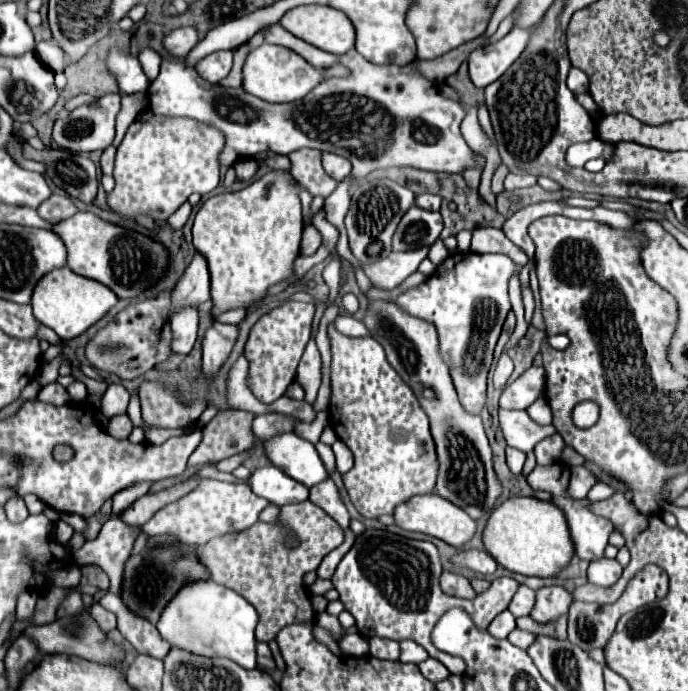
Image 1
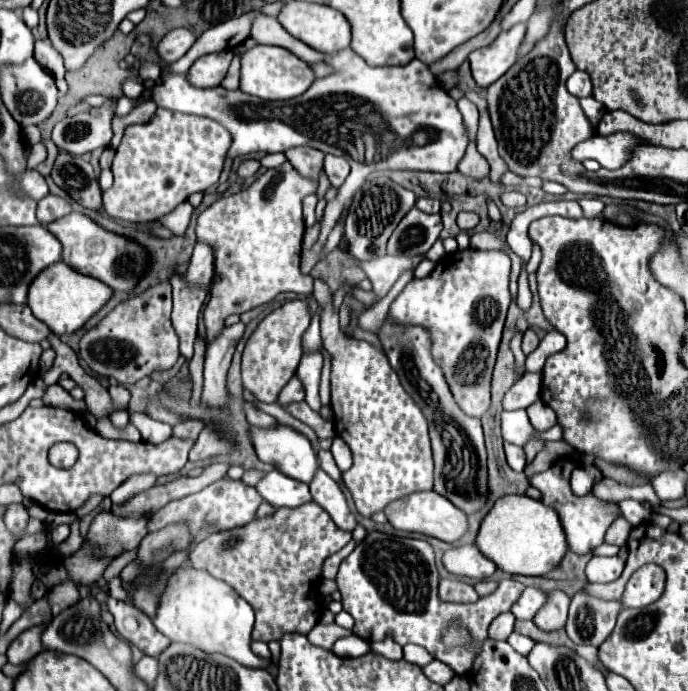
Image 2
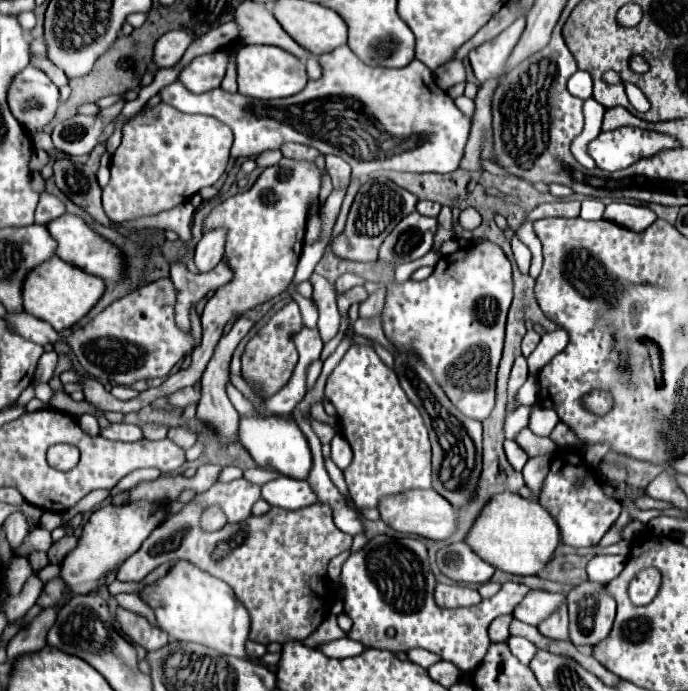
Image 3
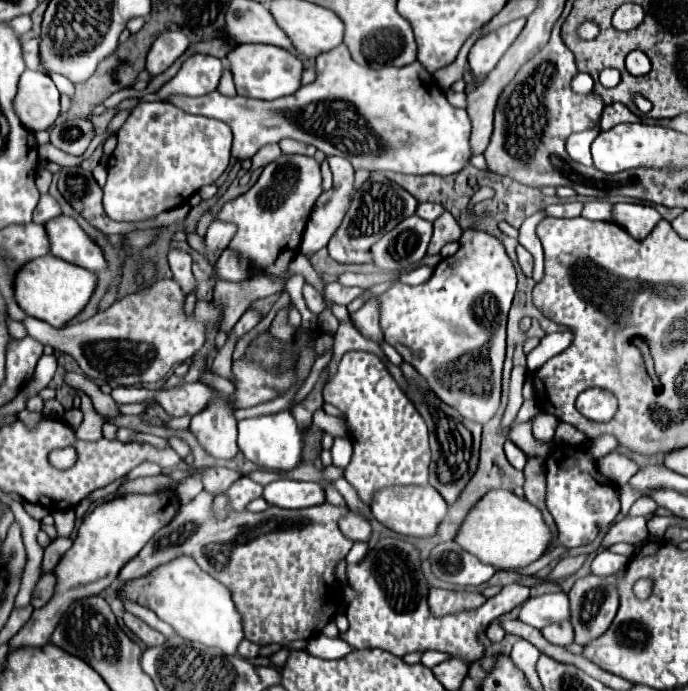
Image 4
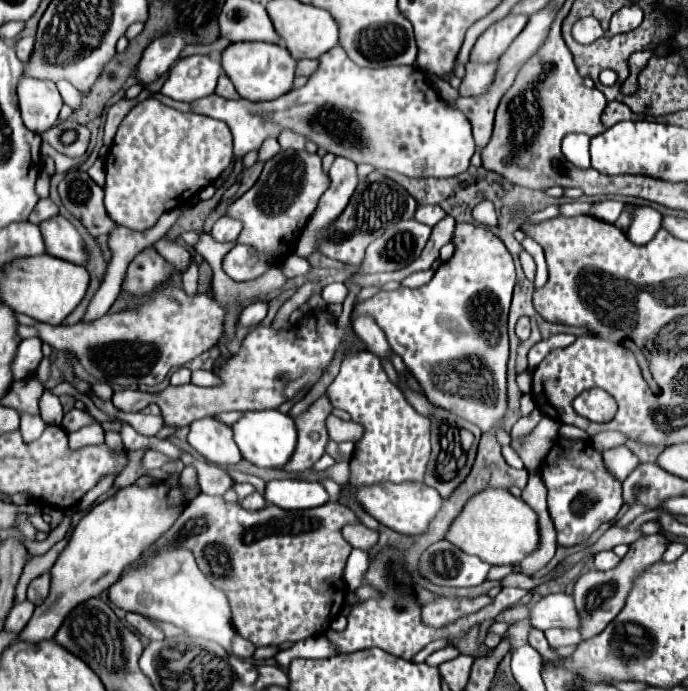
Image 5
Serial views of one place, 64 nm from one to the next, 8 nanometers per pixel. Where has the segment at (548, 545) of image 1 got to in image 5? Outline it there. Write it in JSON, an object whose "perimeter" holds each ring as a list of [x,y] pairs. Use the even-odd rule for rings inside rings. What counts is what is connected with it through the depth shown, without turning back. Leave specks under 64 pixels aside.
{"perimeter":[[[484,488],[484,492],[478,492],[464,504],[464,512],[450,524],[446,540],[492,566],[520,564],[522,558],[538,548],[536,512],[522,498],[512,496],[504,488]]]}

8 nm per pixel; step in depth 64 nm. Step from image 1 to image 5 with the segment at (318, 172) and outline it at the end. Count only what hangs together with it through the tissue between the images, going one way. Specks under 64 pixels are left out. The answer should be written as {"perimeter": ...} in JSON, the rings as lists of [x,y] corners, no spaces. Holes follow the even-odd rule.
{"perimeter":[[[280,132],[278,142],[284,150],[314,150],[314,144],[304,136],[296,136],[296,132]]]}

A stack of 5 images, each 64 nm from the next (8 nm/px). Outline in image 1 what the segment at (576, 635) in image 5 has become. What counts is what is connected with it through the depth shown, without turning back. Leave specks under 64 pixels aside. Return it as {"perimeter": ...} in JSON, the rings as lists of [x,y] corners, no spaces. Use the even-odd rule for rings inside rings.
{"perimeter":[[[550,586],[538,590],[538,600],[532,610],[532,618],[540,624],[548,624],[558,620],[568,612],[568,606],[572,602],[572,596],[562,586]]]}

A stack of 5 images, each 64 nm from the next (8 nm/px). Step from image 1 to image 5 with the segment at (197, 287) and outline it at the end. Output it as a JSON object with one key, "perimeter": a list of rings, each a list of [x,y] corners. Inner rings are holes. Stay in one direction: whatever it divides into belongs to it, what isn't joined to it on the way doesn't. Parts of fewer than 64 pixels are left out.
{"perimeter":[[[222,216],[214,228],[212,228],[212,238],[218,240],[218,242],[230,242],[230,240],[236,240],[238,234],[242,232],[242,224],[240,220],[236,218],[230,218],[230,216]]]}

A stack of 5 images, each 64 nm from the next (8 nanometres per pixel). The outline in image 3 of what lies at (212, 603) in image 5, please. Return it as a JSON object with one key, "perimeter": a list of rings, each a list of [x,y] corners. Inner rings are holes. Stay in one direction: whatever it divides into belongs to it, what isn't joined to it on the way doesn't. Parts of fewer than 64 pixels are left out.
{"perimeter":[[[178,560],[166,576],[158,578],[152,586],[144,586],[138,594],[154,610],[154,614],[158,612],[160,628],[164,628],[174,640],[196,642],[214,648],[220,654],[228,654],[228,648],[238,648],[234,644],[244,642],[242,632],[228,630],[242,630],[242,624],[250,624],[248,612],[244,612],[246,608],[236,602],[236,596],[226,582],[196,568],[192,562]]]}

